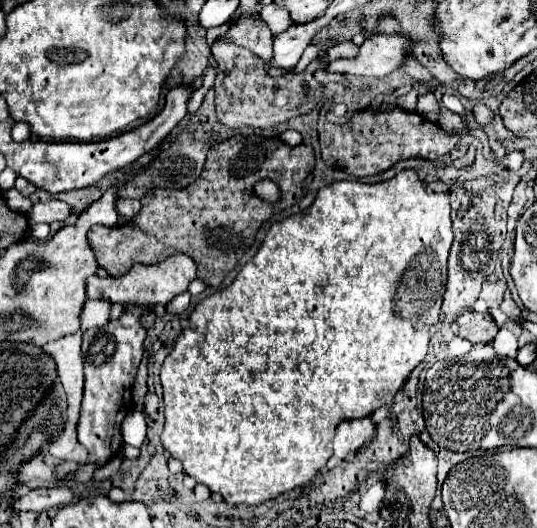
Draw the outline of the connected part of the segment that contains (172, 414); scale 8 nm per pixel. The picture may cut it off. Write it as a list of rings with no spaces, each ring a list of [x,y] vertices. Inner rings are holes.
[[[411,168],[401,170],[387,182],[363,184],[355,180],[341,180],[321,188],[315,196],[315,202],[305,212],[271,226],[259,252],[241,268],[233,284],[201,300],[189,318],[189,328],[185,328],[177,336],[173,350],[167,354],[161,366],[161,386],[165,402],[165,428],[161,434],[161,442],[165,450],[169,450],[173,458],[183,462],[185,474],[205,484],[211,492],[219,492],[229,504],[257,506],[265,500],[277,498],[287,490],[311,482],[333,454],[331,442],[337,424],[343,420],[369,416],[379,406],[389,406],[415,366],[425,358],[431,324],[423,314],[415,314],[415,318],[397,316],[397,290],[403,282],[403,274],[411,268],[415,258],[419,258],[419,262],[423,262],[423,258],[431,258],[431,262],[435,262],[435,258],[439,258],[439,262],[447,262],[451,244],[453,230],[449,216],[449,196],[445,192],[429,192],[419,180],[417,172]],[[347,304],[351,306],[349,314],[345,314]]]

